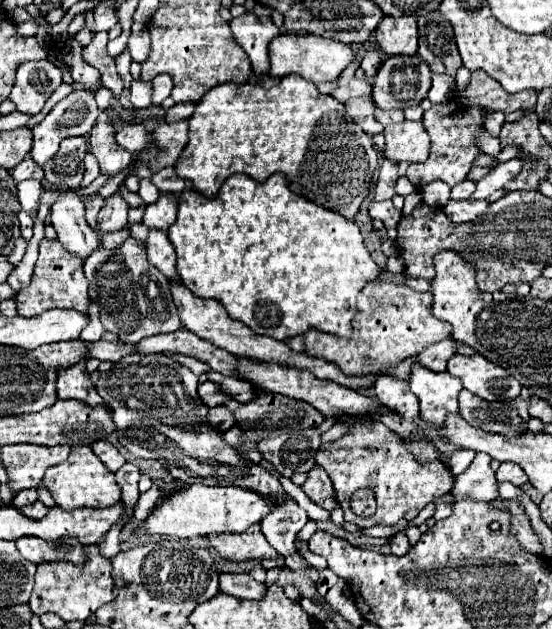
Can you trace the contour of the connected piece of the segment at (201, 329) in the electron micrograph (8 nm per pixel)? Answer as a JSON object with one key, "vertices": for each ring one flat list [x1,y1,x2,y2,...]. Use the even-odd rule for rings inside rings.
{"vertices":[[169,282,169,290,171,290,171,296,173,296,173,302,179,310,179,318,183,322,183,326,191,332,195,332,199,338,207,338,209,342,213,342,213,346,217,348,223,348,235,356,247,356,247,358,253,358,257,362,277,362,277,364,287,364,287,366,295,366,295,368,307,368,311,370,317,378,329,378,329,380,335,380,343,386,349,386,349,388,361,388,361,386,369,386,373,384,375,376,361,376,361,378,351,378,351,376,345,376,337,366,331,366,331,362,327,360,321,360,321,358,311,358,307,354,293,354,289,346,285,346,283,342,275,340,275,338,267,338,267,336,259,336,255,334,251,328,247,328,243,322,237,322,237,320,231,320,227,310,223,308,223,304,215,298,199,298,195,296,187,286,183,286,181,282]]}

